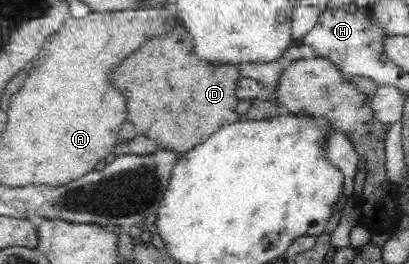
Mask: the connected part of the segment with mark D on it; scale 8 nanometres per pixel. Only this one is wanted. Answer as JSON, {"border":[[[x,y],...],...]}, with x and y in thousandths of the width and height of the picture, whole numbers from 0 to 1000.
{"border":[[[440,72],[425,114],[401,129],[401,159],[367,152],[350,167],[274,273],[269,295],[293,326],[308,371],[313,455],[367,530],[381,530],[389,564],[425,568],[440,591],[489,545],[489,530],[504,530],[548,477],[548,462],[567,470],[597,447],[577,424],[587,383],[575,352],[592,295],[587,265],[484,227]]]}

